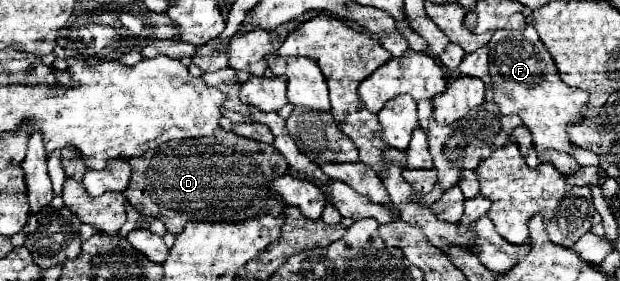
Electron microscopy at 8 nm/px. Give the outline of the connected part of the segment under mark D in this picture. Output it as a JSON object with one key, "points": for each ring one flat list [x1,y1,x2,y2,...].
{"points":[[220,129,218,133,214,133,212,137,196,137,196,139,186,139,186,141,170,141,166,145,160,145,156,149,146,151,142,157,134,157,128,161,132,165,132,181,128,185,126,197,132,203,132,207,136,207,142,215,146,217,158,217,166,229,170,233,182,231,182,229,174,229,174,225,184,225,184,221,240,221,240,219,248,219,252,215,260,215,260,213,274,213,278,215,280,211,284,213,286,221,284,221,284,229,278,241,274,241,276,245,276,253,302,253,304,249,312,249,312,247,326,247,338,239,342,239,346,233,332,233,322,229,322,233,314,229,314,223,306,223,306,217,302,217,298,207,290,207,286,205,280,197,274,197,268,193,268,185,286,173,286,159,280,151,276,151,272,145,260,143,260,141,252,141,246,137,240,137,232,131,224,131]]}

